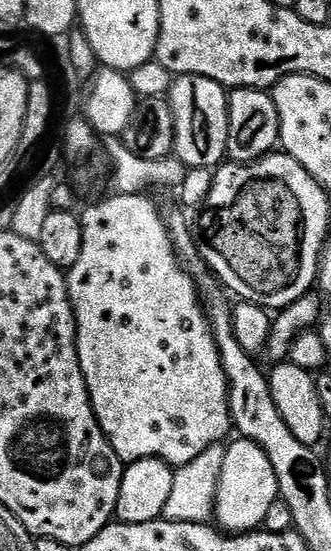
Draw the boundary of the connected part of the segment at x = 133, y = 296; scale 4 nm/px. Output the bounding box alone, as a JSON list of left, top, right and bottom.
[67,194,233,468]

